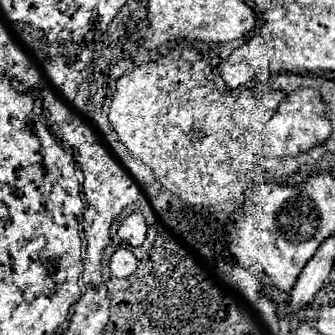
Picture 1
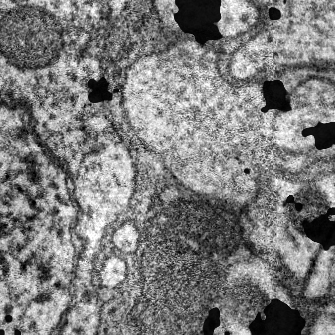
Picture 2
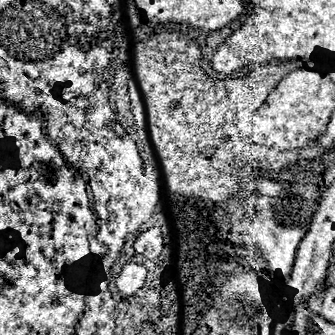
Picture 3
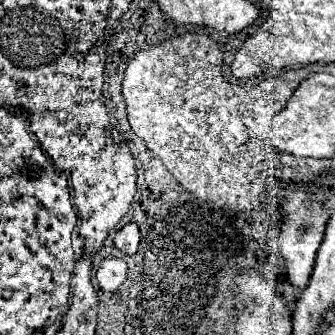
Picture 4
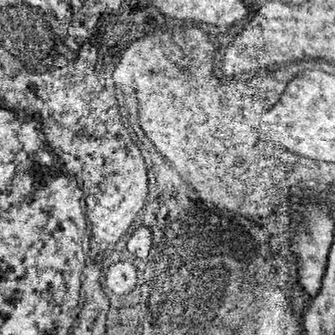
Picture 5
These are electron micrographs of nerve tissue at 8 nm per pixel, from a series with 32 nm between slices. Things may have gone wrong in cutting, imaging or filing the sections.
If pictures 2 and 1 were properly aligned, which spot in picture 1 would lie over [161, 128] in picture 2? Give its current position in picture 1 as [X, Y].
[147, 140]

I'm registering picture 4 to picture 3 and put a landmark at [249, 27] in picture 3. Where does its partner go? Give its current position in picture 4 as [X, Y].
[265, 33]

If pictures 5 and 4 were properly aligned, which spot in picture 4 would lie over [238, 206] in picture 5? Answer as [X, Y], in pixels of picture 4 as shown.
[228, 203]

